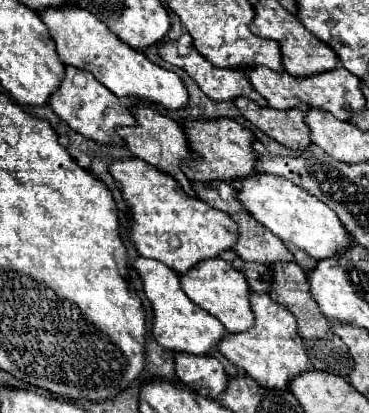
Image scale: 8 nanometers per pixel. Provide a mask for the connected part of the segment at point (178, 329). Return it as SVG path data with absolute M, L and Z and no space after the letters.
M139 256L139 258L135 258L133 268L139 272L141 282L143 282L143 292L151 302L151 308L153 308L151 334L159 346L175 350L175 352L189 352L195 356L205 356L227 334L223 330L223 324L217 318L213 318L203 308L195 306L185 296L185 292L181 290L181 284L179 284L179 276L169 266L157 262L157 260Z

